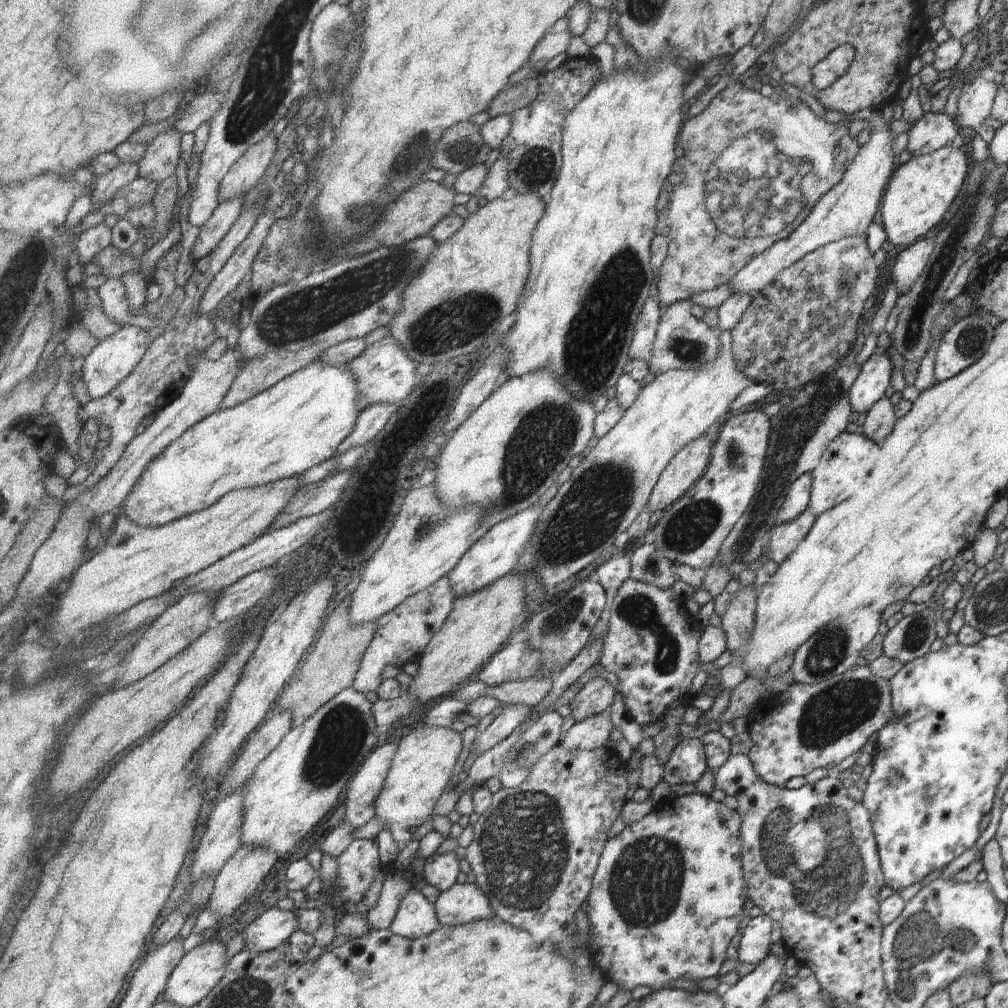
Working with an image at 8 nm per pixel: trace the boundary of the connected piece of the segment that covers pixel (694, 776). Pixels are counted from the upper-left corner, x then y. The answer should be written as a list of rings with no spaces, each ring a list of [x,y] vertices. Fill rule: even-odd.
[[[683,738],[664,767],[663,778],[671,787],[674,784],[695,784],[706,767],[701,741]]]

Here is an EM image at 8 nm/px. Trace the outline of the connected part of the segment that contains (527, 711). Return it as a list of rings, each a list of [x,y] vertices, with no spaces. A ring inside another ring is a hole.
[[[509,704],[482,733],[477,733],[472,742],[472,750],[478,756],[485,754],[487,750],[503,742],[531,713],[532,708],[525,704]]]

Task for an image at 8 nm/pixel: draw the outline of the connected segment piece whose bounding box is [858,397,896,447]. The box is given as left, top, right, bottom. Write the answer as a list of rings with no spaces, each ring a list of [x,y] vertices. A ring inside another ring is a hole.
[[[881,397],[867,410],[863,424],[858,428],[858,431],[867,440],[871,440],[880,447],[883,444],[883,439],[887,438],[887,435],[891,432],[895,421],[893,405],[891,405],[889,399]]]

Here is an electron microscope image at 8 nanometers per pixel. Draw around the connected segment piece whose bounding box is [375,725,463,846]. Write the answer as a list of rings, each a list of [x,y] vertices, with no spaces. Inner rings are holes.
[[[415,726],[398,743],[393,766],[387,776],[385,790],[377,798],[375,808],[377,817],[387,826],[398,844],[403,846],[411,842],[411,828],[419,828],[434,813],[435,805],[447,790],[453,768],[463,750],[461,734],[447,727]]]

